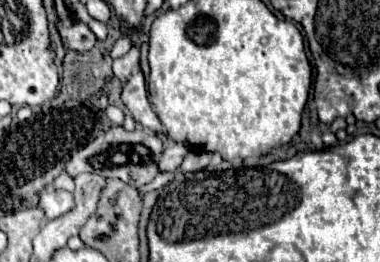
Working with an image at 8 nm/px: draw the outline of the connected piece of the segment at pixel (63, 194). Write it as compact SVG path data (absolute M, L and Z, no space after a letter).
M46 187L38 195L40 195L40 207L46 213L46 219L60 217L74 207L72 193L68 193L68 191L56 191L52 187Z

